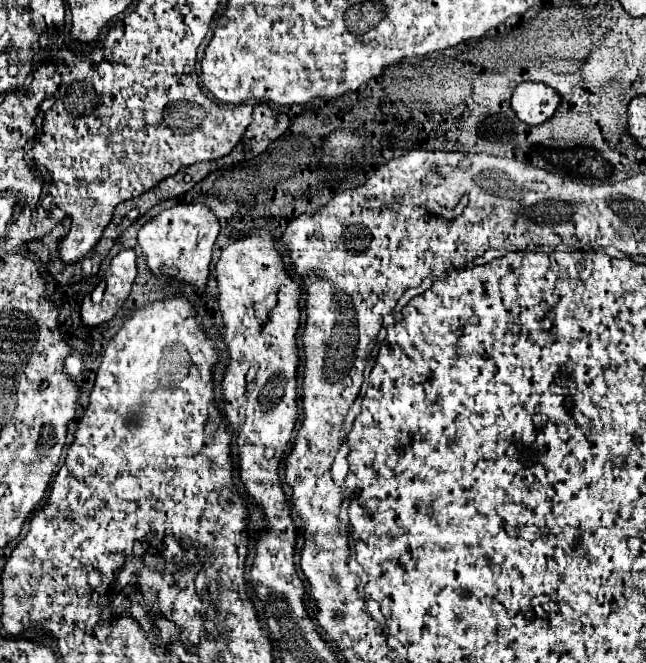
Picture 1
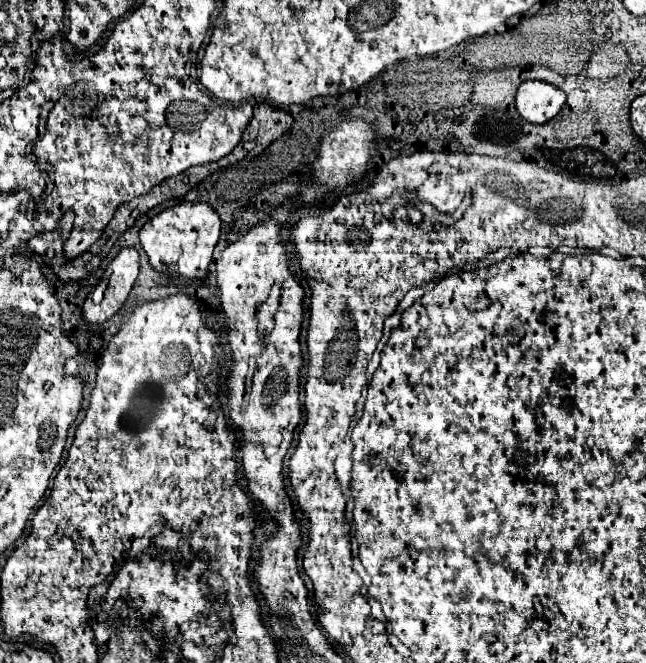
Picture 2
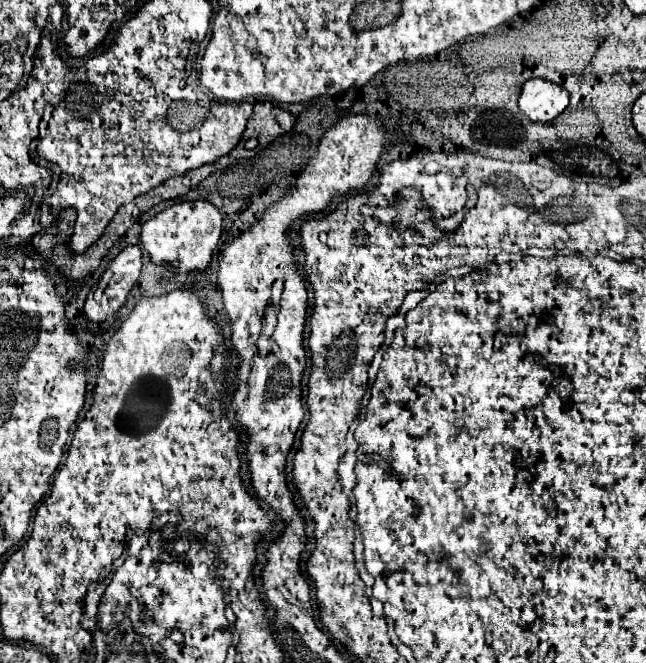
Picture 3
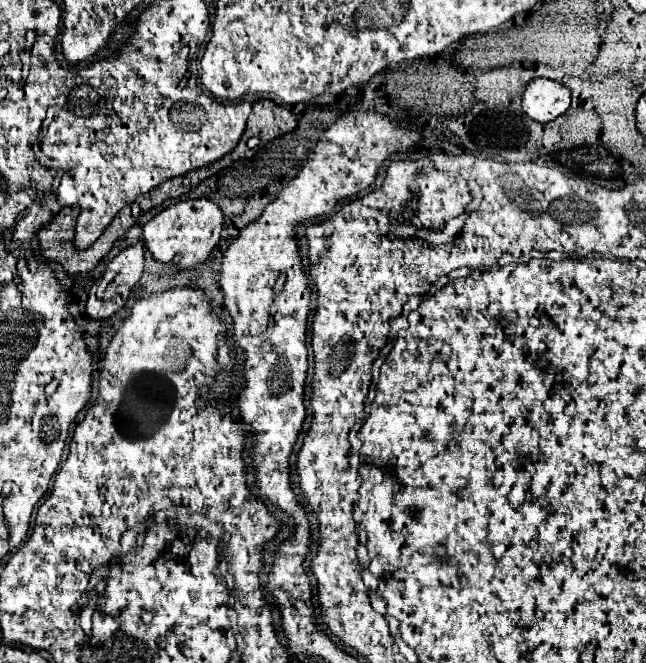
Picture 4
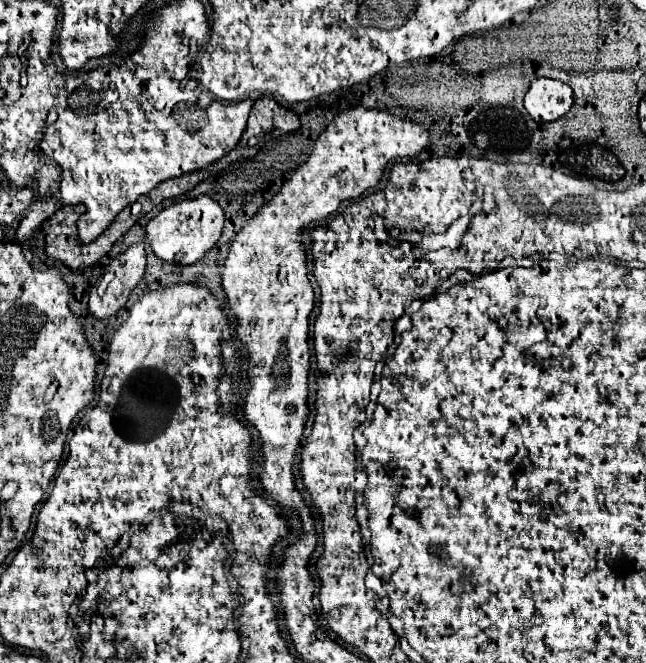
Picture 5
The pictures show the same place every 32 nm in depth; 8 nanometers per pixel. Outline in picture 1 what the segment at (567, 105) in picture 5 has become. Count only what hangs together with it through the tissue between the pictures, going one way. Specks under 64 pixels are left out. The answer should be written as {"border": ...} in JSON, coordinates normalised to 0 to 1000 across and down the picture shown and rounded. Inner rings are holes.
{"border":[[[808,124],[793,145],[799,175],[814,187],[845,184],[867,160],[870,145],[839,124]]]}

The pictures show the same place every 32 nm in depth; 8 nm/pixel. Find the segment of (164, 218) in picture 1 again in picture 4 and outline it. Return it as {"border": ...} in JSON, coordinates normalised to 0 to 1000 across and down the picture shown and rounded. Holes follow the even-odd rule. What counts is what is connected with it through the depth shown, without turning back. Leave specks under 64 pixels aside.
{"border":[[[322,299],[285,302],[260,311],[223,341],[223,365],[245,395],[269,395],[272,386],[279,386],[282,404],[297,404],[303,398],[319,395],[328,374],[341,362],[344,338],[347,338],[347,323],[334,305]]]}

